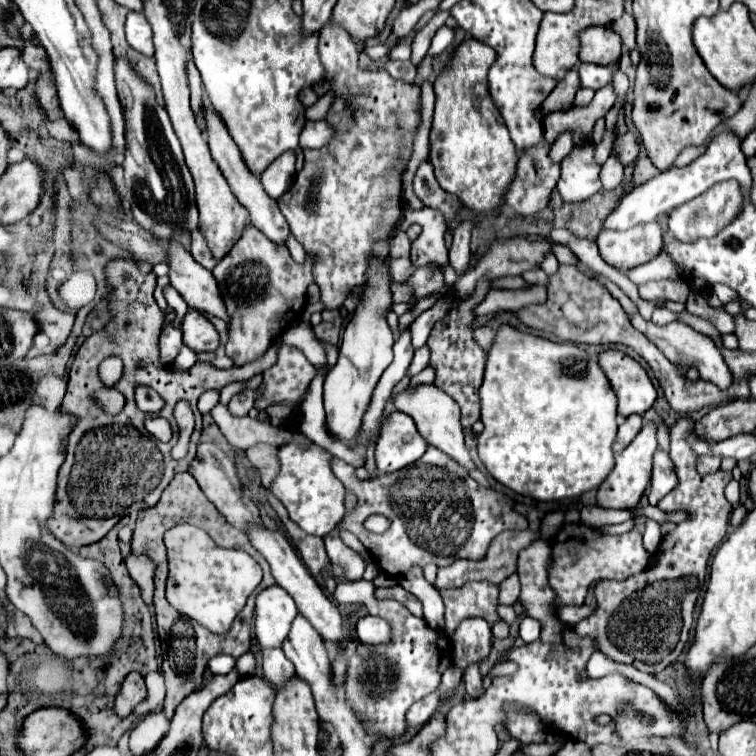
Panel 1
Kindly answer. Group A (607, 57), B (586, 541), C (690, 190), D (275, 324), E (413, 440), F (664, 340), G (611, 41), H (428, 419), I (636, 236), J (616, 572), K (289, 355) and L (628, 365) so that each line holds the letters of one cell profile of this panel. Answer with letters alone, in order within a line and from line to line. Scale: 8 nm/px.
A G
B J
C
D
E
F
H
I
K
L

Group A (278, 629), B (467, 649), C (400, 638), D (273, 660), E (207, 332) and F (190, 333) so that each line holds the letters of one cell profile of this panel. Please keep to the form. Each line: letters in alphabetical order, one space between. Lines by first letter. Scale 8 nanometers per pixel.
A
B
C
D
E F

